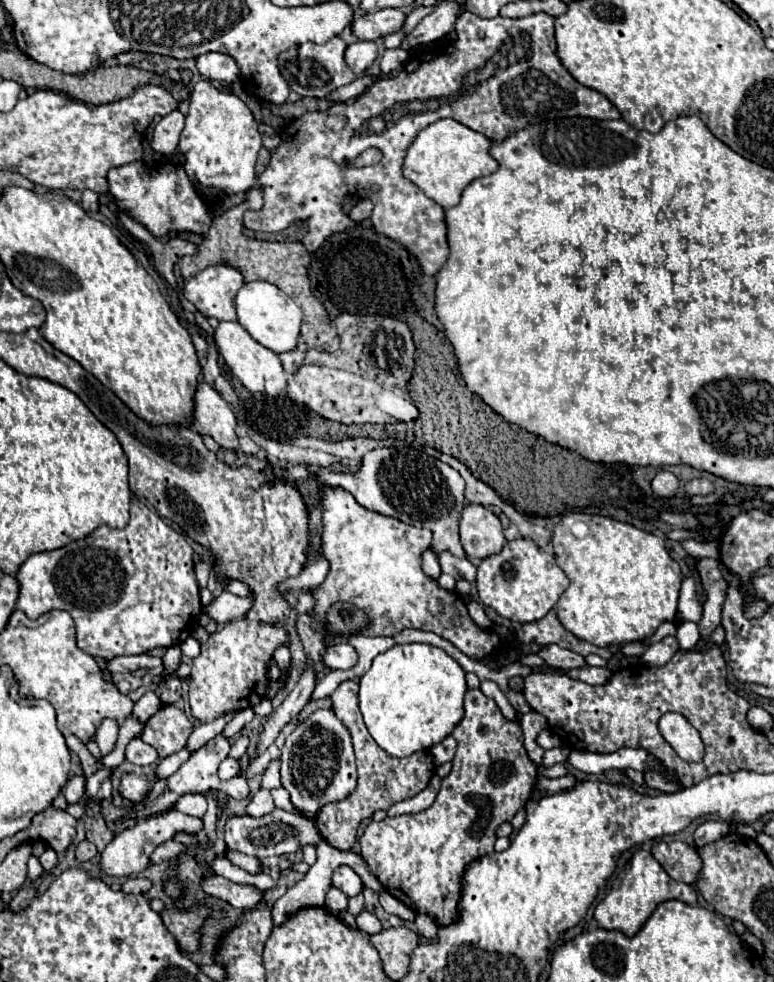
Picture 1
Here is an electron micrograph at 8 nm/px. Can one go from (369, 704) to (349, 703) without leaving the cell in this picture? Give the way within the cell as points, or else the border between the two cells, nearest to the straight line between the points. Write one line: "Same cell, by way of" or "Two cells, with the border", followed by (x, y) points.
Two cells, with the border (357, 680), (359, 683), (359, 708), (360, 712), (362, 712), (365, 726), (372, 739), (377, 743), (377, 746), (389, 755)

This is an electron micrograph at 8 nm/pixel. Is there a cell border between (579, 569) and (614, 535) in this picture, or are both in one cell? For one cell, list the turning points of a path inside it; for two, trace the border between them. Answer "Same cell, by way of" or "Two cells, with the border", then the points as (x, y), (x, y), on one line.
Same cell, by way of (596, 552)

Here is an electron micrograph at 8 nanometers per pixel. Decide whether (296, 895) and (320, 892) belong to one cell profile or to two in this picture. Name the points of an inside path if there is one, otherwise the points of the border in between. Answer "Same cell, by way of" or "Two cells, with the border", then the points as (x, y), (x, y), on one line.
Same cell, by way of (308, 894)

